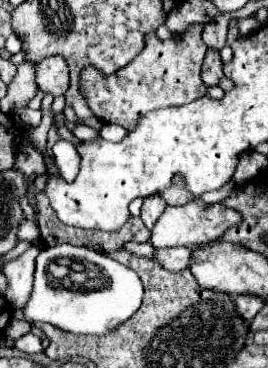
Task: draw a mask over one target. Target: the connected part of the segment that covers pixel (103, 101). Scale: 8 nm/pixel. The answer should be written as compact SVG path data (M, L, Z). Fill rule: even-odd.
M193 23L181 33L173 33L169 39L159 39L157 33L147 33L143 53L137 55L127 67L115 71L115 75L103 75L95 67L85 67L81 75L83 97L91 107L93 115L107 123L119 123L125 129L135 129L135 123L143 113L185 105L207 93L207 85L201 79L203 57L207 45L201 39L205 23Z

